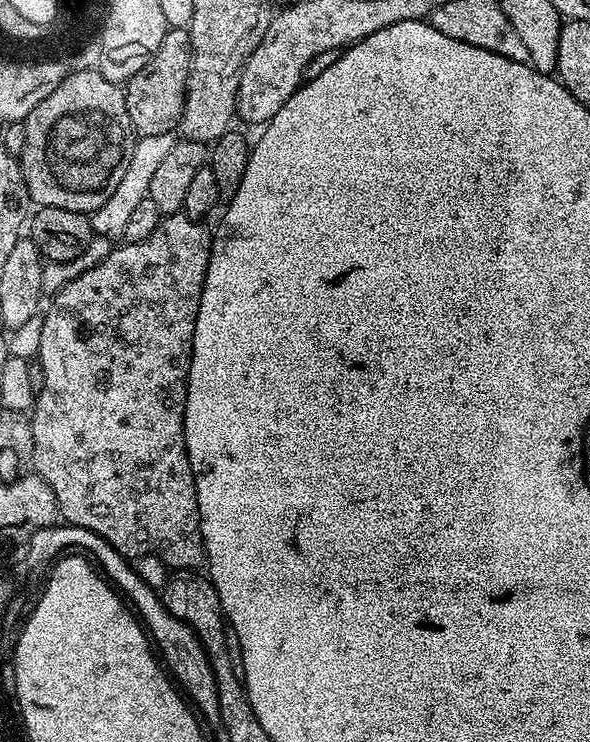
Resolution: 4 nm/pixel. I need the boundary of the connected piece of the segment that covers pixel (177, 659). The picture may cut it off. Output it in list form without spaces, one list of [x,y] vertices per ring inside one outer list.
[[[56,526],[52,531],[52,536],[48,536],[48,544],[40,544],[40,548],[36,548],[36,552],[25,551],[23,553],[22,559],[24,559],[25,566],[30,570],[39,569],[41,563],[36,561],[36,556],[44,556],[44,552],[52,552],[52,544],[68,544],[72,550],[83,554],[91,562],[93,568],[103,573],[127,597],[131,607],[138,613],[163,667],[170,673],[171,679],[178,685],[179,691],[190,701],[191,707],[198,713],[199,719],[205,725],[219,725],[218,686],[214,682],[214,670],[210,666],[208,655],[204,653],[204,647],[200,644],[195,632],[178,618],[174,618],[174,614],[170,614],[170,610],[166,610],[163,599],[142,580],[135,567],[125,557],[120,556],[118,550],[114,550],[114,546],[110,546],[98,534],[85,528]]]

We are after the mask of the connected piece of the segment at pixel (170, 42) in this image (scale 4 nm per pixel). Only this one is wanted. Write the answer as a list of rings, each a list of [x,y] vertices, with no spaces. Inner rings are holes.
[[[169,28],[162,46],[156,53],[126,81],[124,97],[126,110],[130,114],[132,130],[137,137],[166,134],[179,125],[184,116],[184,103],[188,93],[188,75],[192,61],[192,39],[187,28]]]

